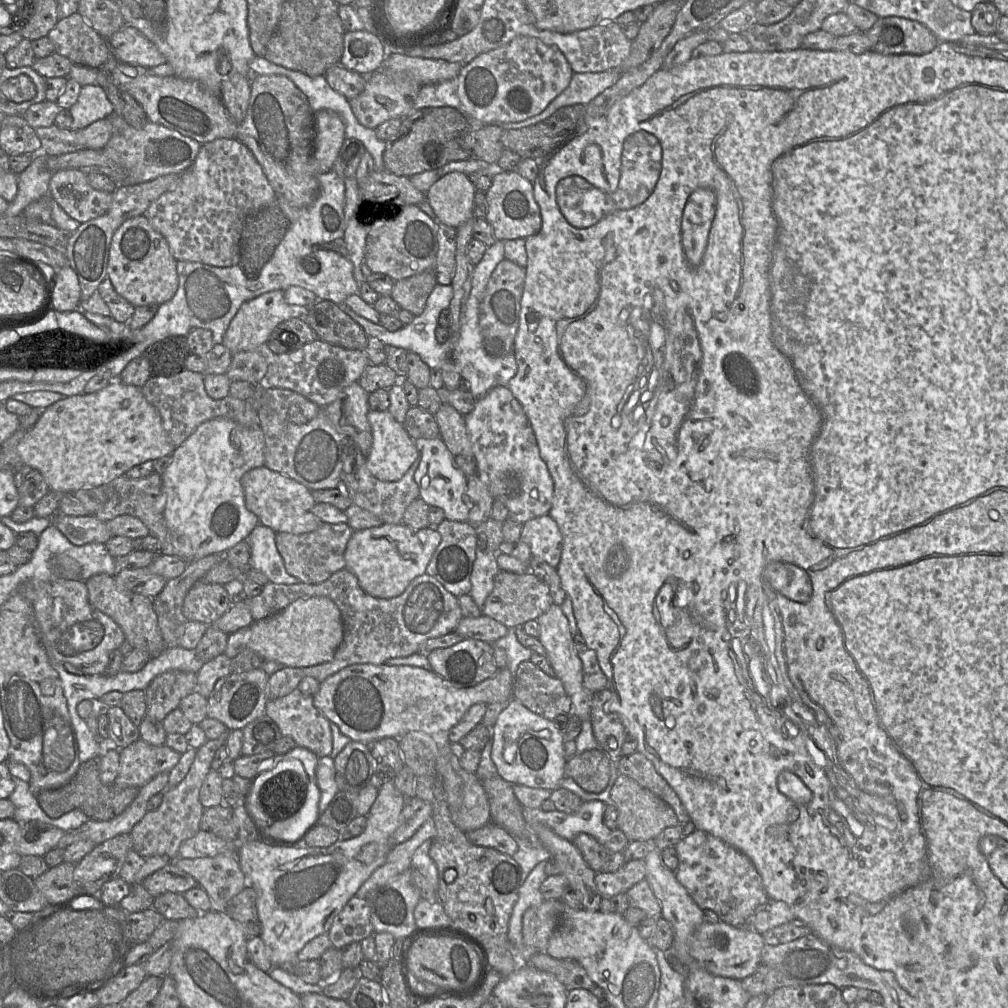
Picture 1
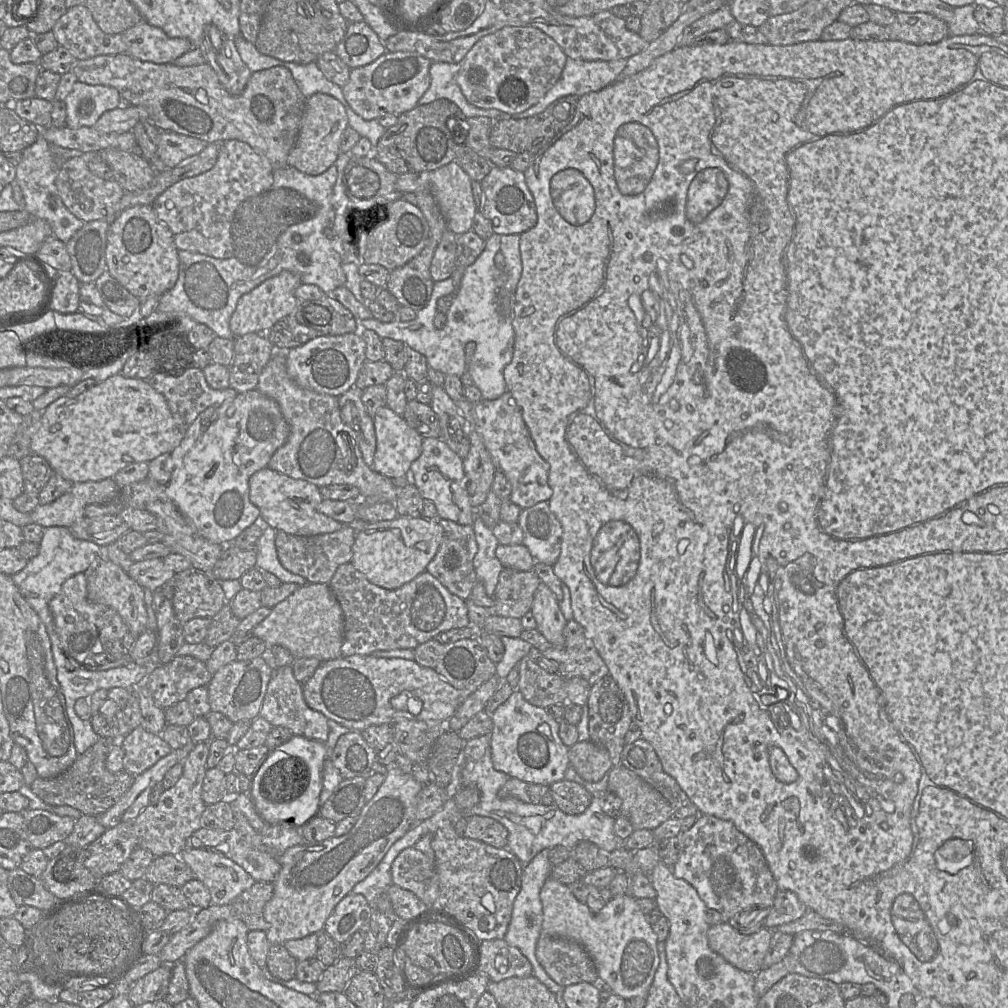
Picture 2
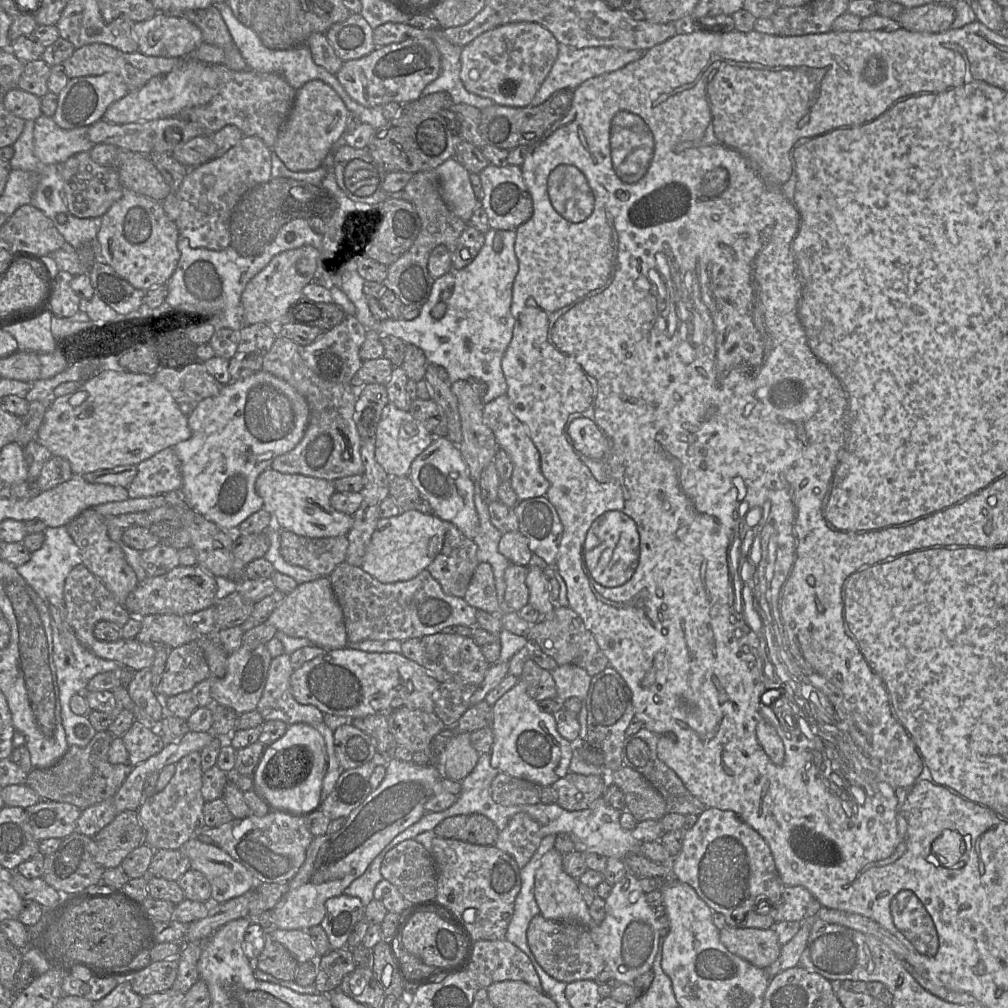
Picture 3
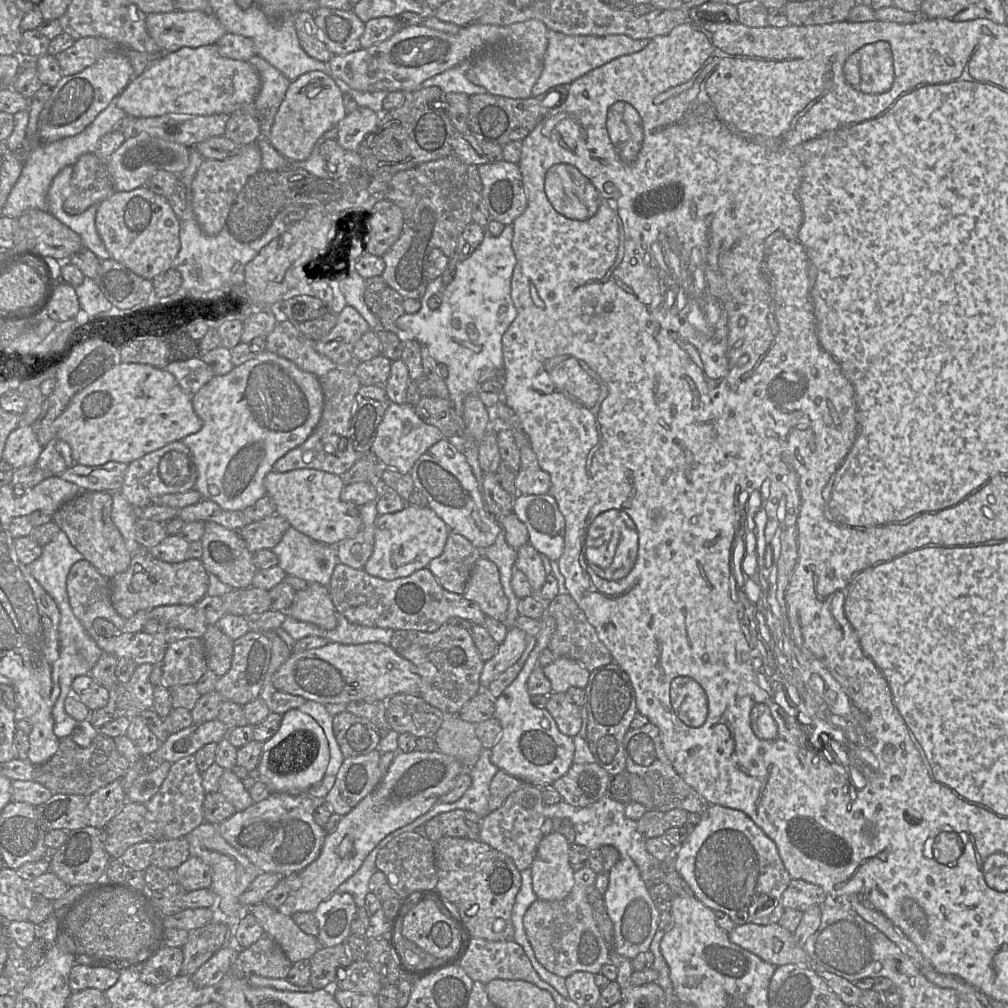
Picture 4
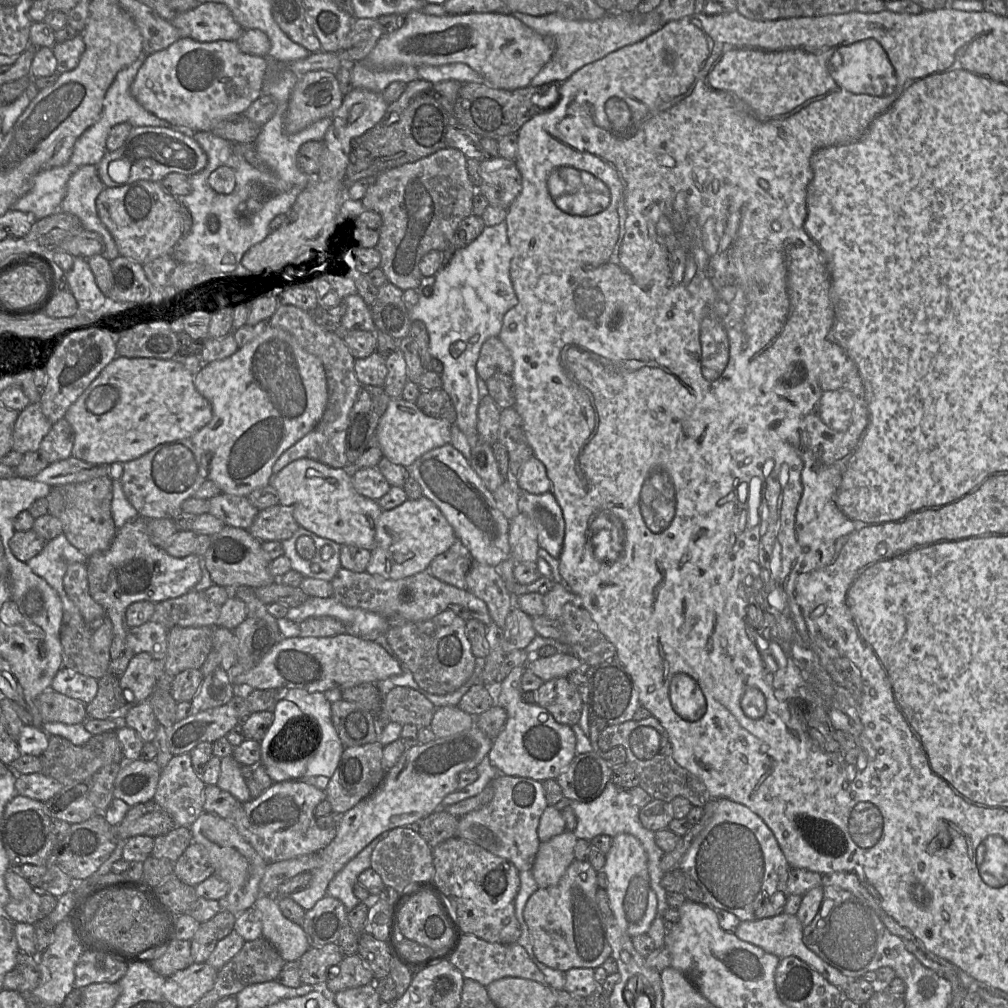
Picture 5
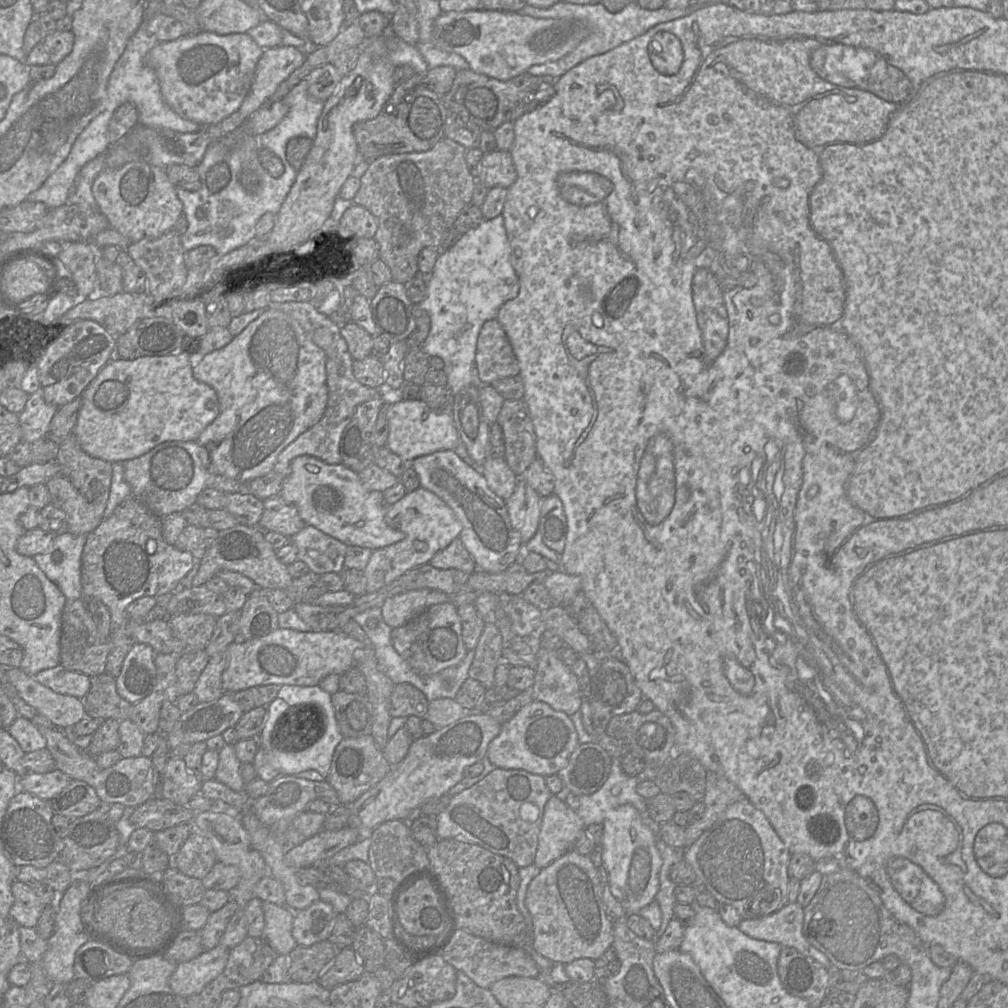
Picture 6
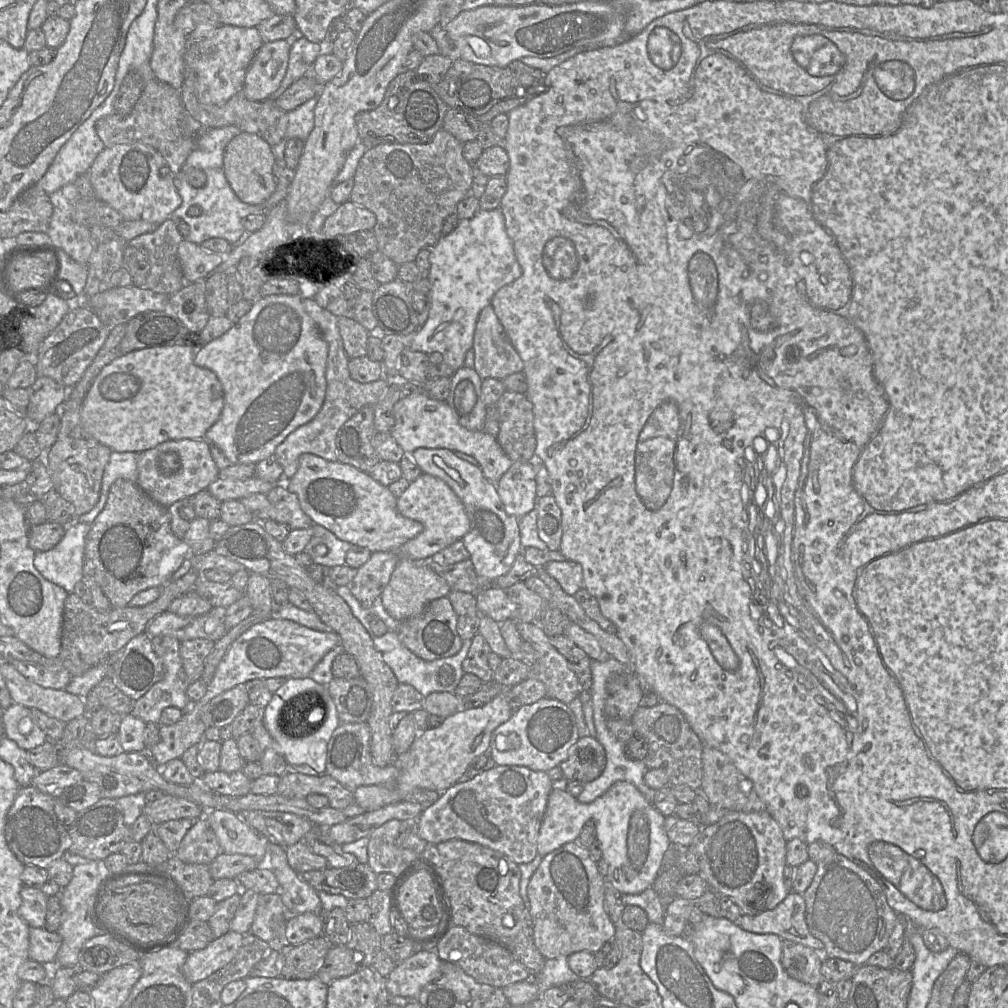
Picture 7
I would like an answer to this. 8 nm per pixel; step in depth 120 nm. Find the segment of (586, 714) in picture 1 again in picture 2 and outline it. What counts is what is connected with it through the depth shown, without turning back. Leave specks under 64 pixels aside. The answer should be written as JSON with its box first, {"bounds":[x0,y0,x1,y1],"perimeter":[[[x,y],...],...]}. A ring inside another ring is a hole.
{"bounds":[530,582,567,647],"perimeter":[[[542,582],[535,591],[530,611],[536,620],[536,629],[546,640],[556,647],[563,647],[565,643],[564,628],[567,620],[560,610],[555,595]]]}

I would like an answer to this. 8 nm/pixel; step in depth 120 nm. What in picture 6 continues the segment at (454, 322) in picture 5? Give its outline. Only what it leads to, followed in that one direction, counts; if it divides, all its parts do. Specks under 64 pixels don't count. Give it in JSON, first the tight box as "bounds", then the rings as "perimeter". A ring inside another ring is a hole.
{"bounds":[419,215,520,397],"perimeter":[[[503,215],[484,219],[476,228],[461,235],[450,249],[440,252],[431,273],[422,273],[426,285],[425,299],[419,305],[430,317],[430,331],[420,345],[429,357],[438,356],[444,361],[447,386],[453,397],[461,389],[473,384],[472,369],[475,366],[477,340],[483,324],[496,319],[500,307],[519,293],[520,281],[510,260],[510,245]]]}

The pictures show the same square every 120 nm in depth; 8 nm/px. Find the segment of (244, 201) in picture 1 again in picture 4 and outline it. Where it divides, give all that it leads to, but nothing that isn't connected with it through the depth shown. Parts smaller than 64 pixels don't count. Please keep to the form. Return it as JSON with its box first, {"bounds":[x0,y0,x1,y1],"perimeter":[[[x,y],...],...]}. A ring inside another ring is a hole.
{"bounds":[190,143,262,236],"perimeter":[[[257,143],[241,146],[239,152],[225,160],[204,160],[190,188],[190,205],[202,232],[216,236],[226,226],[227,218],[247,180],[262,169],[261,151]]]}

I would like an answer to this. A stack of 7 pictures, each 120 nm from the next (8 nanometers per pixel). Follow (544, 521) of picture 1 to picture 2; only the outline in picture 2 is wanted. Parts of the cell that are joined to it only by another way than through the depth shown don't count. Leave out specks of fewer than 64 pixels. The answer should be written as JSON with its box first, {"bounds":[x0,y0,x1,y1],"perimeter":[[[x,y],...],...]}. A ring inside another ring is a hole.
{"bounds":[517,501,563,565],"perimeter":[[[548,501],[539,502],[532,507],[522,509],[517,523],[523,531],[523,544],[536,562],[554,565],[560,555],[563,529],[550,510]]]}

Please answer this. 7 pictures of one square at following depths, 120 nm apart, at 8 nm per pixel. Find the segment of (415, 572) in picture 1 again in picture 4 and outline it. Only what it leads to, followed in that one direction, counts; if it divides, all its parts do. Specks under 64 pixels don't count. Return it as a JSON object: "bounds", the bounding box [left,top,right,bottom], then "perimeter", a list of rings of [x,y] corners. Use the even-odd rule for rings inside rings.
{"bounds":[364,504,450,580],"perimeter":[[[407,504],[399,512],[379,515],[375,523],[374,551],[364,570],[377,578],[395,580],[410,576],[438,557],[445,547],[450,528],[427,507]]]}

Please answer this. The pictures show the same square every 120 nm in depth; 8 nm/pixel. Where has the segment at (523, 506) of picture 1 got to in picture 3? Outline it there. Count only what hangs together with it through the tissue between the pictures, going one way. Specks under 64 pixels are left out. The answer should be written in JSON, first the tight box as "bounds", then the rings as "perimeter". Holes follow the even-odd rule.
{"bounds":[483,394,550,501],"perimeter":[[[505,394],[490,403],[485,403],[483,418],[486,425],[493,432],[499,448],[509,455],[513,463],[513,473],[510,482],[520,501],[545,496],[549,490],[550,483],[541,471],[539,451],[524,424],[511,412],[508,396]]]}

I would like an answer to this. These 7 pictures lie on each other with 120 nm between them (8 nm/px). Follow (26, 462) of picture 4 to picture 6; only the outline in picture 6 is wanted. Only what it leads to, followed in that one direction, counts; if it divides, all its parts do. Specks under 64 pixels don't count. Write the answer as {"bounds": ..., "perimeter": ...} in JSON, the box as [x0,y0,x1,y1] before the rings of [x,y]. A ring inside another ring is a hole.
{"bounds":[18,390,58,444],"perimeter":[[[42,390],[29,395],[23,411],[18,415],[22,440],[32,444],[48,434],[52,418],[58,408],[48,404]]]}

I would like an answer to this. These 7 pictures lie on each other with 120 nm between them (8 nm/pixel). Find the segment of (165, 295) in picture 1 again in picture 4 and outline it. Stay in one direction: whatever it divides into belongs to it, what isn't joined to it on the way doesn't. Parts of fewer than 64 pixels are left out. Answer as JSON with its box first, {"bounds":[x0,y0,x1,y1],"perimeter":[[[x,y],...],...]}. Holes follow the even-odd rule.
{"bounds":[95,186,180,281],"perimeter":[[[144,186],[128,192],[114,192],[99,203],[95,225],[111,258],[151,281],[172,267],[180,251],[180,221],[168,199]]]}

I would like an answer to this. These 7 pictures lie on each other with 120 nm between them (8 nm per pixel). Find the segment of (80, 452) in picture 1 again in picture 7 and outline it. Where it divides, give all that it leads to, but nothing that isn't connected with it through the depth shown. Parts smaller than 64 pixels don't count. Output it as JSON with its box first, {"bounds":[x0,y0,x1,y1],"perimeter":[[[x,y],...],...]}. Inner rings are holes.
{"bounds":[80,344,224,452],"perimeter":[[[183,344],[172,346],[157,346],[135,350],[127,354],[121,354],[110,364],[106,365],[88,390],[80,407],[80,417],[83,428],[99,443],[109,447],[114,452],[143,452],[157,445],[170,441],[182,439],[203,439],[208,429],[218,420],[224,407],[224,393],[222,385],[216,374],[206,368],[198,367],[194,363],[193,347]]]}

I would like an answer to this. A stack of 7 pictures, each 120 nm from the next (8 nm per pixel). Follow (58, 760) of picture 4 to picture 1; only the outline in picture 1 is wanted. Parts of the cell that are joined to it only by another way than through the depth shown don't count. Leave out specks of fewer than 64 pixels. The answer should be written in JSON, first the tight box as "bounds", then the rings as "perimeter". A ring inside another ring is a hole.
{"bounds":[35,756,139,821],"perimeter":[[[101,756],[94,757],[80,764],[75,776],[65,785],[57,789],[43,789],[35,796],[40,807],[50,818],[59,818],[64,814],[78,809],[89,820],[107,821],[121,814],[137,797],[139,788],[119,788],[105,785],[100,780]]]}

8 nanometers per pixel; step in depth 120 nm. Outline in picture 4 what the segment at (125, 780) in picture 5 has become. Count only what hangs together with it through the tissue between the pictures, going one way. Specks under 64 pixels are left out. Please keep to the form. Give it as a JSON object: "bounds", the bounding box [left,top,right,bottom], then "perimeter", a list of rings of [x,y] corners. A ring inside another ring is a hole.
{"bounds":[125,761,171,804],"perimeter":[[[162,761],[155,770],[140,774],[125,792],[127,801],[146,804],[159,790],[171,764]]]}

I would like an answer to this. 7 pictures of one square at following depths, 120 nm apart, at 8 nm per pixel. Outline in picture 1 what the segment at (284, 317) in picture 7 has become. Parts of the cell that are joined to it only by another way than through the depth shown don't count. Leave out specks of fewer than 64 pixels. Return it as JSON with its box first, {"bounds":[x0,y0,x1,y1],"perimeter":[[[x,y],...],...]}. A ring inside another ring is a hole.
{"bounds":[162,418,264,560],"perimeter":[[[216,418],[202,423],[198,428],[172,453],[172,462],[162,475],[163,487],[163,510],[169,529],[178,535],[181,541],[189,544],[192,548],[194,560],[201,559],[210,554],[225,554],[225,552],[236,545],[238,542],[247,539],[253,529],[258,525],[258,517],[249,511],[245,504],[244,491],[241,484],[243,475],[253,468],[264,465],[264,433],[259,428],[244,427],[228,418]]]}

